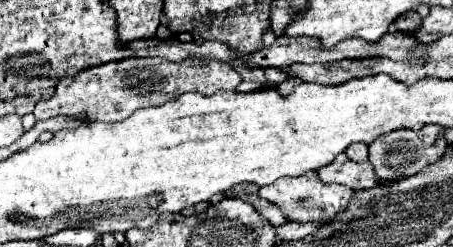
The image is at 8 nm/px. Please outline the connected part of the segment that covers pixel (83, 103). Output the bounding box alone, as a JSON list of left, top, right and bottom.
[41,58,241,122]

